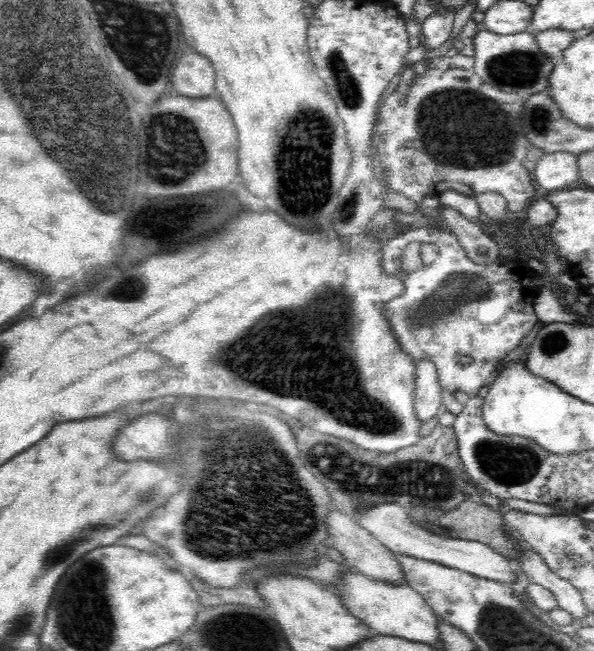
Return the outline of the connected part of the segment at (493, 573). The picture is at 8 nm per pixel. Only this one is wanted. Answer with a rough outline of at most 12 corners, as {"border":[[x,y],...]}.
{"border":[[366,507],[357,523],[394,553],[510,585],[516,561],[482,542],[420,528],[404,507]]}

